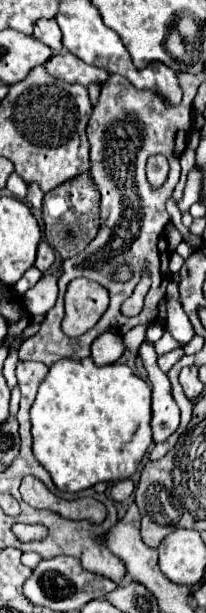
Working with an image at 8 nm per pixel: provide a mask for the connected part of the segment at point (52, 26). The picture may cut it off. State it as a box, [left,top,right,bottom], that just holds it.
[33,20,63,52]

